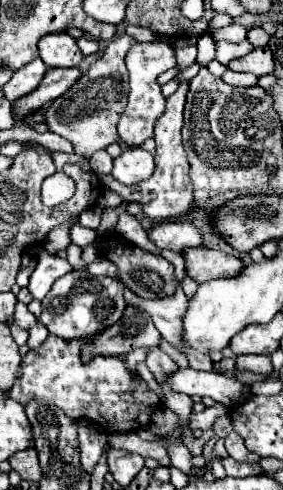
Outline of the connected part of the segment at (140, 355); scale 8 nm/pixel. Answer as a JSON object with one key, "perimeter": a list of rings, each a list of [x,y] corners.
{"perimeter":[[[138,348],[124,355],[122,359],[124,359],[124,361],[127,363],[129,369],[133,373],[136,373],[136,366],[140,362],[146,360],[147,353],[148,353],[148,348]]]}

